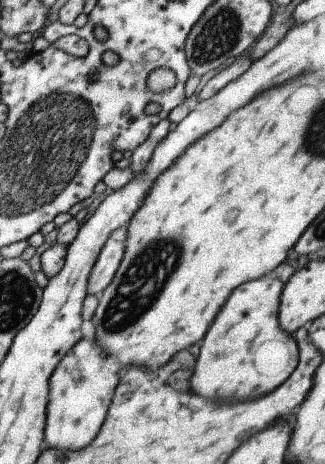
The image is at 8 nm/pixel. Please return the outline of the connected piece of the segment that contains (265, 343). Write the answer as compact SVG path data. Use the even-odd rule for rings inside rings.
M270 271L234 288L201 338L194 372L188 380L192 392L204 398L242 402L272 392L290 376L298 360L298 349L293 335L289 335L277 319L283 284Z

